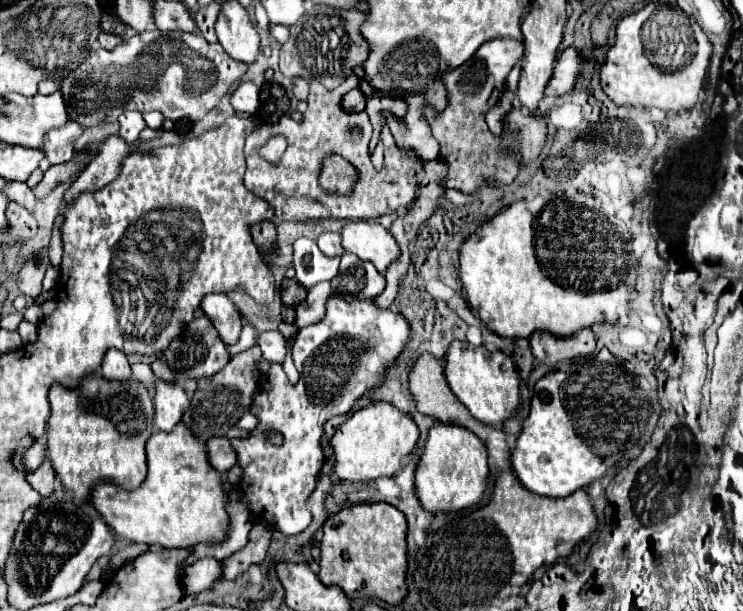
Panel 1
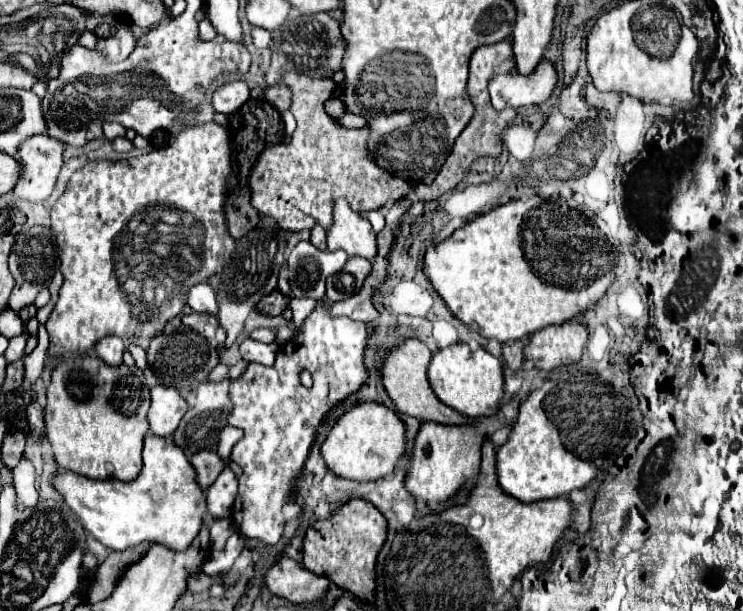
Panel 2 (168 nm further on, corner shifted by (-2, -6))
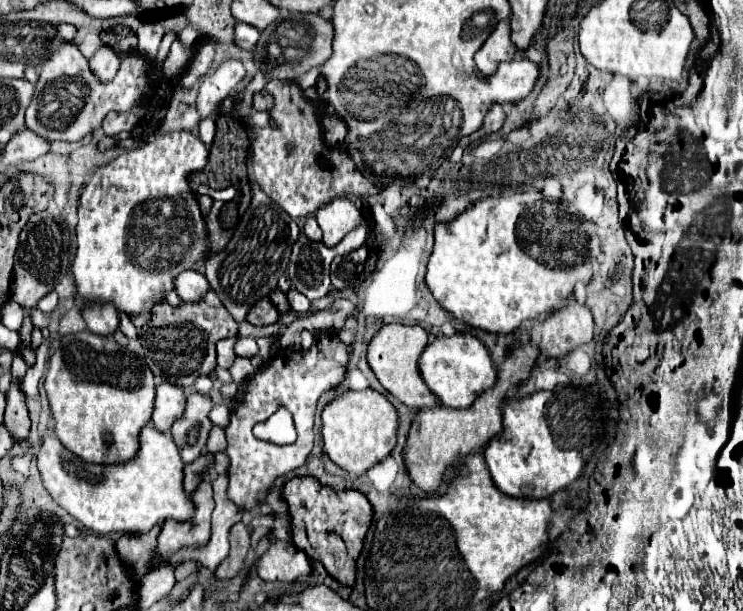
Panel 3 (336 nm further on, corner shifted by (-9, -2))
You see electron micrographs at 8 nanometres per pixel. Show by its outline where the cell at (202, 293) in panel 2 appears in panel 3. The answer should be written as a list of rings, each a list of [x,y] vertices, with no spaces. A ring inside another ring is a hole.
[[[193,269],[181,271],[173,279],[173,285],[175,285],[175,291],[181,297],[181,301],[187,301],[187,303],[199,301],[209,291],[209,283],[205,281],[205,275],[199,271],[193,271]]]

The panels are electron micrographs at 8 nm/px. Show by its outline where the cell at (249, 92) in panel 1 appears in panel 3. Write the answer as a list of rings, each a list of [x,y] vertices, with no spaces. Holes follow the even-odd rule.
[[[227,59],[217,69],[213,69],[199,85],[197,113],[201,119],[217,117],[219,103],[231,95],[235,85],[243,79],[245,67],[239,59]]]

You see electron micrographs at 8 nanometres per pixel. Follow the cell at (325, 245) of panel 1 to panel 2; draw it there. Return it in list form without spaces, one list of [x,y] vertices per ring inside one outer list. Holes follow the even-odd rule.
[[[314,225],[310,243],[314,243],[314,247],[318,247],[320,251],[326,251],[326,229],[320,225]]]

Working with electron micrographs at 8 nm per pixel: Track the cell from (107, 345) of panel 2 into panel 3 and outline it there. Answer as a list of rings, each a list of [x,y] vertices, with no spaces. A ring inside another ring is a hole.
[[[85,305],[81,315],[87,323],[87,329],[99,335],[111,335],[119,327],[119,313],[111,305]]]

